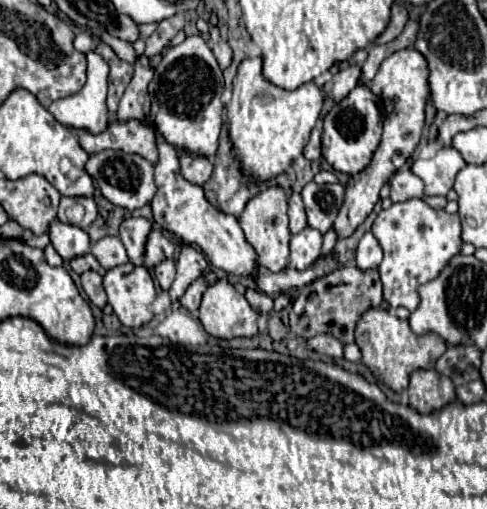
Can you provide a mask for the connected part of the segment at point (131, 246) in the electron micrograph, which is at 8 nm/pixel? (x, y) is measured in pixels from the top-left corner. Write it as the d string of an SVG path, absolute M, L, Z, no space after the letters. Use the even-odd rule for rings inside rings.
M128 217L120 225L120 239L134 265L142 265L142 249L146 245L150 229L152 223L146 217Z

